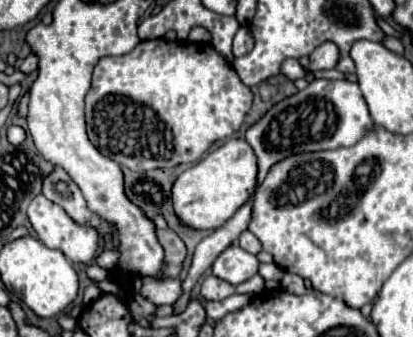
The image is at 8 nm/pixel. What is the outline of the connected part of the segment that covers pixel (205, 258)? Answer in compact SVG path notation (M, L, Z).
M254 196L244 206L240 206L236 210L236 214L224 226L220 226L218 230L214 230L210 236L206 236L196 246L196 252L194 252L188 276L186 276L186 280L182 280L182 296L180 296L180 300L174 302L174 314L180 314L186 308L194 284L204 274L204 270L212 266L212 262L216 260L216 256L224 248L228 248L244 230L248 230L248 224L252 220L252 202L254 202Z

